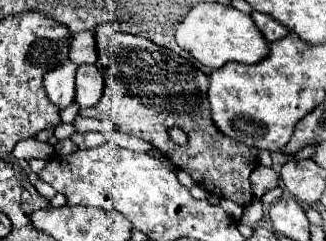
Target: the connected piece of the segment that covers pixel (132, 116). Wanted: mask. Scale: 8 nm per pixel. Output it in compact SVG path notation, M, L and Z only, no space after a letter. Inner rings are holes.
M108 25L96 27L96 41L96 67L102 67L106 77L104 95L96 103L96 111L100 111L98 119L108 119L116 123L122 133L130 133L152 143L178 169L186 171L194 183L220 199L230 199L240 207L252 205L254 195L250 187L250 173L258 163L258 151L232 141L216 129L206 95L208 75L166 47L160 47L146 37L114 33ZM170 127L182 127L188 133L186 147L178 147L168 139L166 131Z

